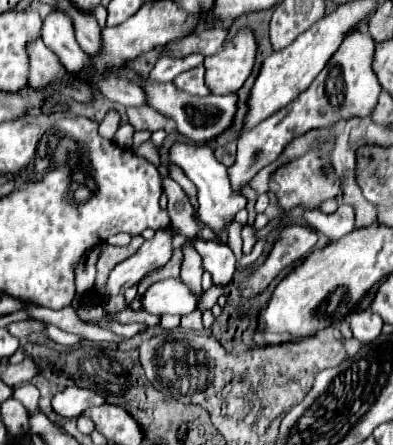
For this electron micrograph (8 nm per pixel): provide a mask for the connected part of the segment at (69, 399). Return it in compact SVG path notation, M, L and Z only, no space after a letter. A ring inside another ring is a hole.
M70 386L52 398L54 412L64 418L78 418L84 410L100 404L104 404L104 398L100 394L78 386Z

